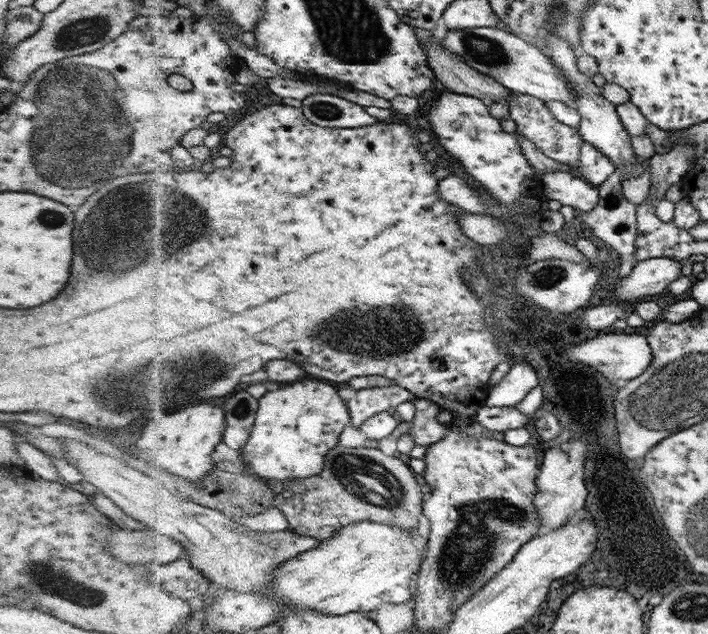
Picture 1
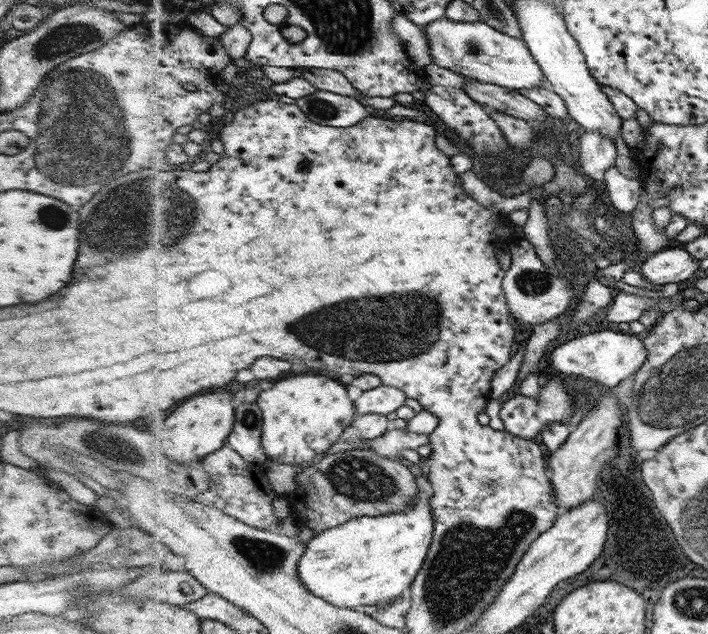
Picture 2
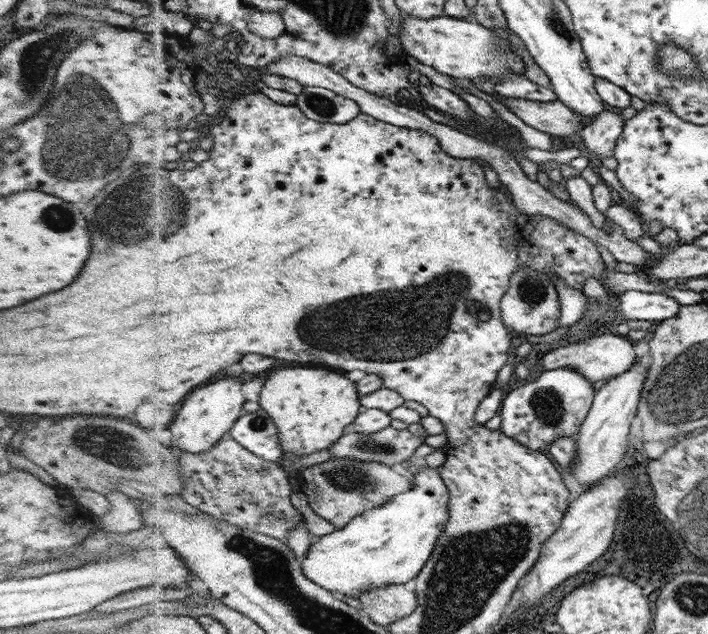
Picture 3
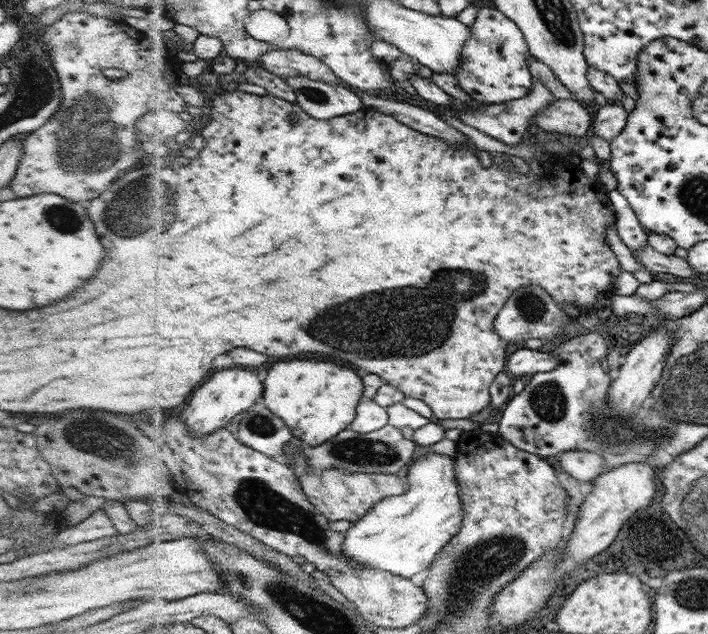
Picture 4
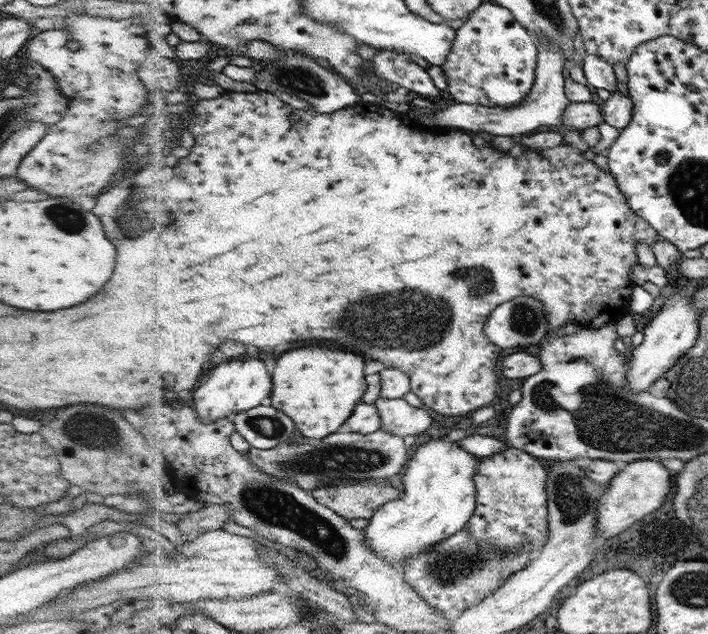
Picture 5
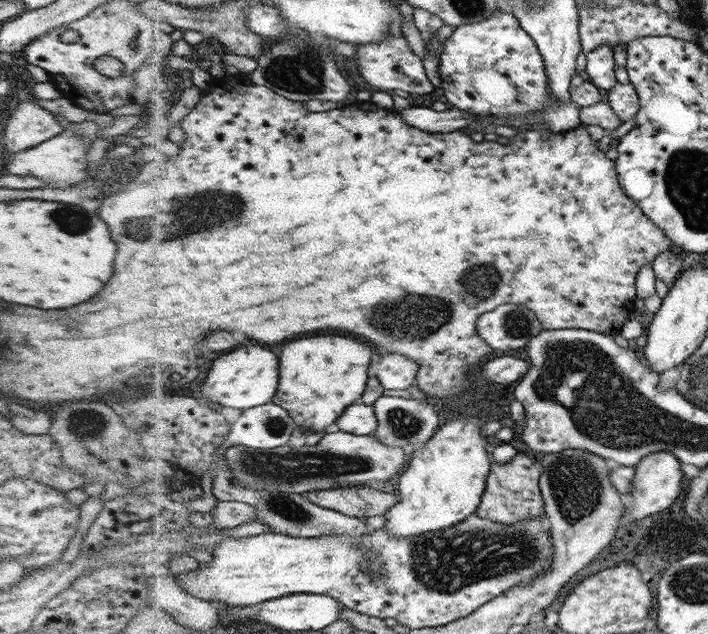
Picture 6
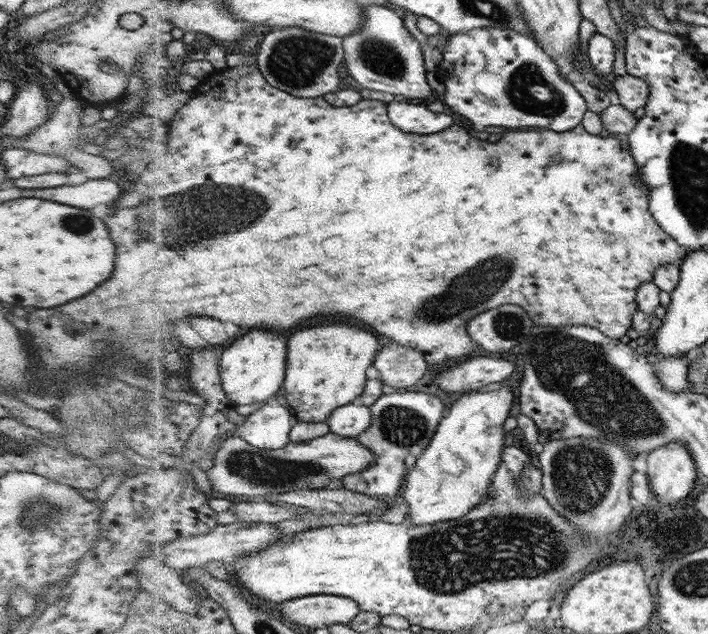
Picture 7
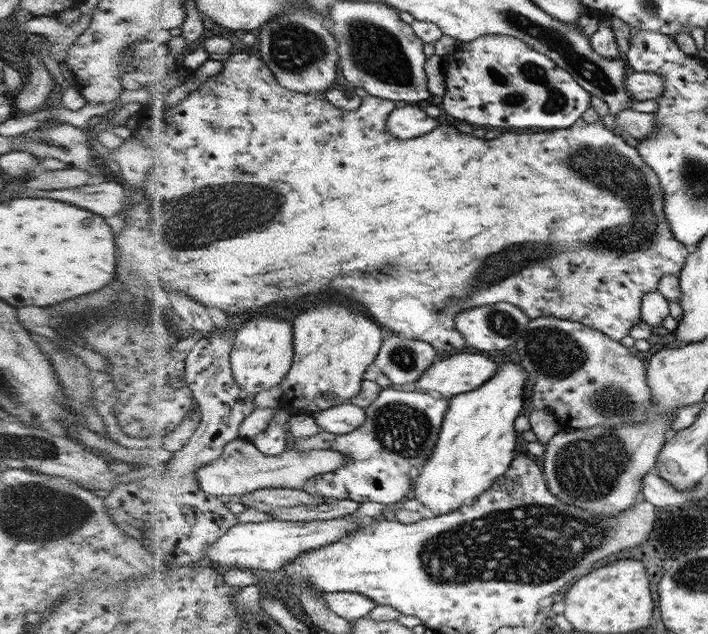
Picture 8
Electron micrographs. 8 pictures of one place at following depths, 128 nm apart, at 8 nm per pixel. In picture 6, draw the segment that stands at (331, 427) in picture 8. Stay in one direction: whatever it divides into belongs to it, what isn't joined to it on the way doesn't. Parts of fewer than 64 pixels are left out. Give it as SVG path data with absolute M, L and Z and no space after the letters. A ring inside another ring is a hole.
M362 402L352 405L343 417L336 422L336 428L340 431L351 432L358 436L374 435L380 426L375 406Z

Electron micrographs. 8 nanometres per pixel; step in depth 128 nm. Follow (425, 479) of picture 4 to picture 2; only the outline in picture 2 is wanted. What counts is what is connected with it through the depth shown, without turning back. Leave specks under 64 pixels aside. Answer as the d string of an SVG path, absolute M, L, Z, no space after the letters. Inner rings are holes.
M418 492L415 504L406 511L385 516L359 517L351 519L342 526L336 526L322 532L308 542L307 553L299 564L299 576L303 584L312 590L312 594L335 603L336 606L361 610L364 606L380 607L382 602L392 602L410 588L431 549L434 538L435 523L428 493Z

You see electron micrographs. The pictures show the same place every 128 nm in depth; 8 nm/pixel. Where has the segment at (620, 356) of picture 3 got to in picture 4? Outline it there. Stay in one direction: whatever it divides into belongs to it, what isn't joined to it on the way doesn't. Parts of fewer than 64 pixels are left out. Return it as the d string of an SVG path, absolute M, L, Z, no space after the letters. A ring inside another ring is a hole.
M520 345L514 349L507 367L514 376L522 376L550 372L558 364L560 359L556 359L554 353L540 352L539 349L528 349Z

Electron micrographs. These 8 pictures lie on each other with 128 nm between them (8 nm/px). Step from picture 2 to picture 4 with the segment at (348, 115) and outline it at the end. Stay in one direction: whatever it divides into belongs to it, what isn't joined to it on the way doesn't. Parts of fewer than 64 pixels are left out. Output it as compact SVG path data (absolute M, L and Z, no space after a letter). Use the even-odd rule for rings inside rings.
M304 74L284 77L284 80L296 90L297 103L314 118L333 119L348 116L366 107L363 99L347 87L316 81Z

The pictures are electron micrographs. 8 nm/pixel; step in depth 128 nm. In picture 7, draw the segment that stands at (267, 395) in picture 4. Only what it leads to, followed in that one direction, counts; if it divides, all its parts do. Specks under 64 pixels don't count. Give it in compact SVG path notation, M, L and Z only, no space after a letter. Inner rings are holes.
M338 322L296 332L288 347L287 381L275 402L287 406L296 421L328 423L336 410L354 403L367 389L368 368L380 354L380 338L376 334Z

